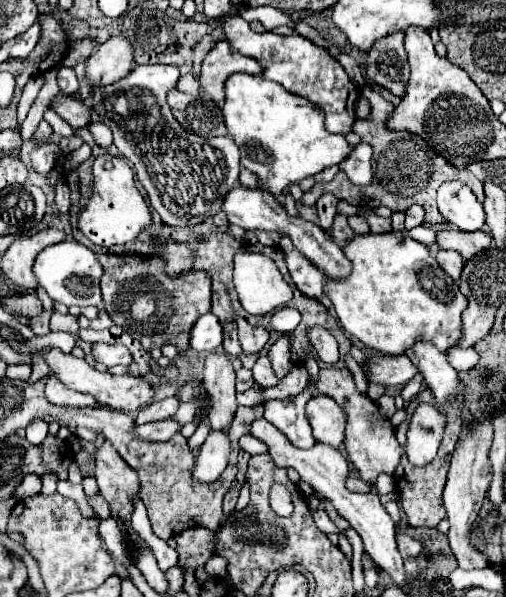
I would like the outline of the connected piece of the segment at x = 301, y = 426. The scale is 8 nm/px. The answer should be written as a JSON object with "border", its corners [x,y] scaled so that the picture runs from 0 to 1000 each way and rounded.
{"border":[[[609,645],[597,658],[569,668],[538,668],[522,675],[522,702],[553,719],[585,749],[617,749],[625,739],[617,732],[613,709],[605,702],[601,682],[625,662],[621,645]]]}

